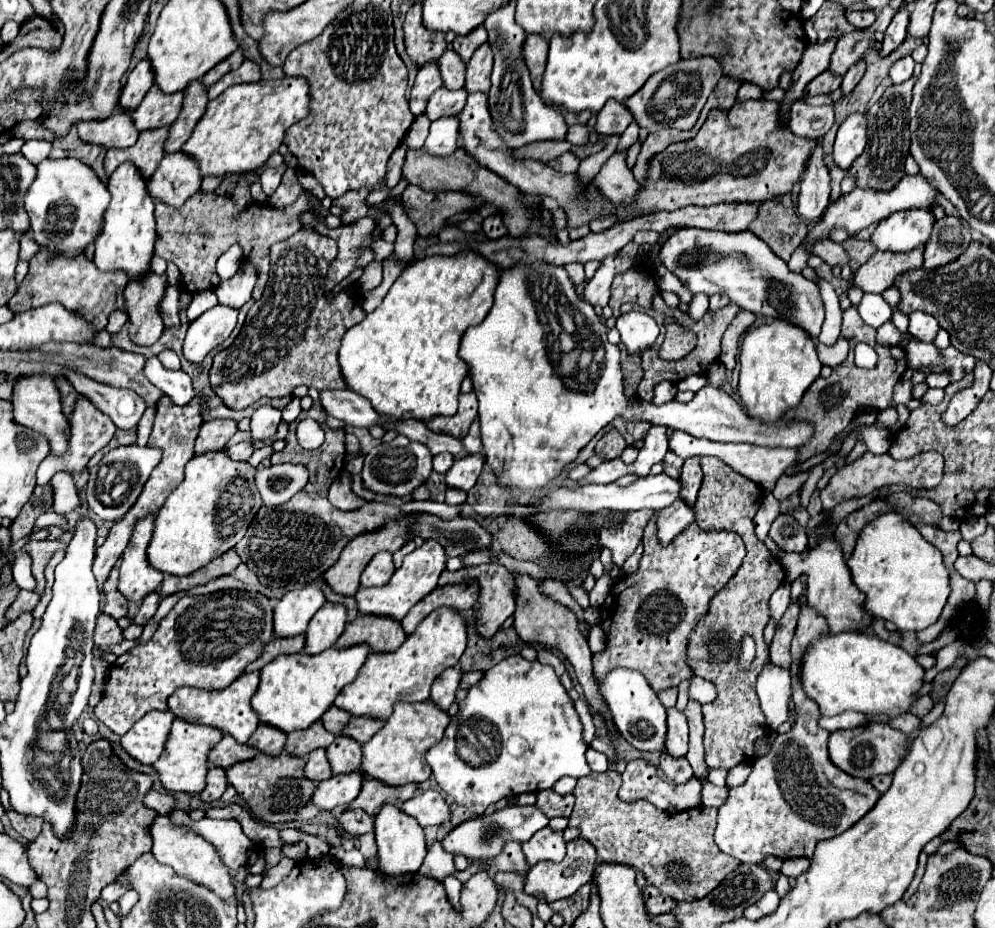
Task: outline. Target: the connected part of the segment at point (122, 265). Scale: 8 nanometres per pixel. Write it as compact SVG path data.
M124 164L112 172L106 188L112 194L112 200L106 210L104 230L94 244L94 264L104 272L124 270L130 280L144 280L152 272L150 260L154 256L156 240L154 202L148 198L146 182L140 178L140 174L136 174L136 168L132 164Z

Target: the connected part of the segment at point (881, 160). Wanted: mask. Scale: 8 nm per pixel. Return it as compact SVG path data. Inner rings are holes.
M914 78L900 86L890 86L884 96L866 112L868 116L868 146L848 168L848 176L856 180L858 188L872 190L892 190L904 178L904 162L910 150L910 130L908 130L908 106L912 100Z

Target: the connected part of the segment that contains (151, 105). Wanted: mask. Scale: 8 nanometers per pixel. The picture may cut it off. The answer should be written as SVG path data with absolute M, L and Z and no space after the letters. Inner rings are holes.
M150 88L130 118L138 132L170 126L180 112L180 102L182 94L156 94L156 90Z

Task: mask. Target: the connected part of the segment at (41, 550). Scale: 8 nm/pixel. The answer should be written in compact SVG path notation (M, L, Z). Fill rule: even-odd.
M64 531L54 542L50 542L50 540L32 540L26 544L26 550L28 550L28 554L32 556L32 575L36 578L35 591L38 594L42 595L45 589L45 568L48 564L48 560L52 558L52 554L54 554L56 550L66 548L72 536L72 533Z

